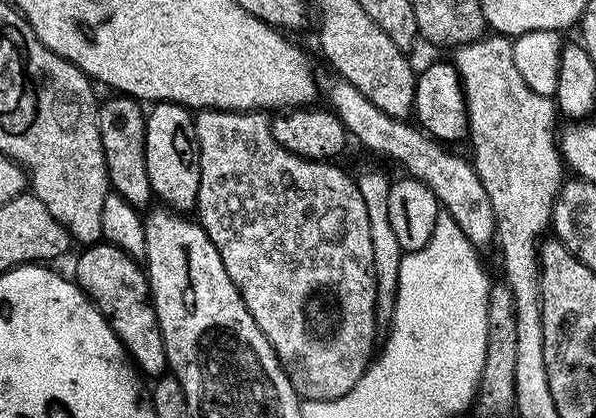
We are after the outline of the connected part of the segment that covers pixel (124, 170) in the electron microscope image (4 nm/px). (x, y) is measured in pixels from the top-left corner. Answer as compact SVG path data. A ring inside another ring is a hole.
M115 92L110 96L112 98L99 102L97 116L101 148L105 152L107 181L110 189L121 196L121 200L129 200L135 210L143 212L152 205L150 202L153 202L149 168L145 168L145 110L139 99L130 98L127 94Z

